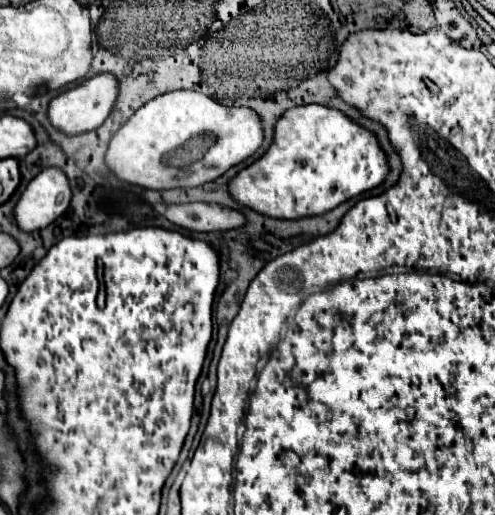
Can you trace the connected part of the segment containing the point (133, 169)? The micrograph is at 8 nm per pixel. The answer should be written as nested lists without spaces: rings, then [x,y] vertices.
[[[197,90],[165,92],[141,106],[111,138],[107,164],[117,178],[151,188],[203,186],[263,146],[261,116],[245,106],[223,106]]]

